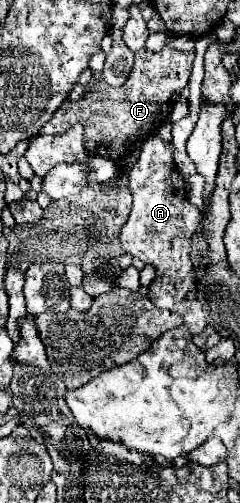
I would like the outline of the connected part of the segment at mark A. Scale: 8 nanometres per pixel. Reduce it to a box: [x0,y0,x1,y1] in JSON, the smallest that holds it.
[120,135,204,335]

